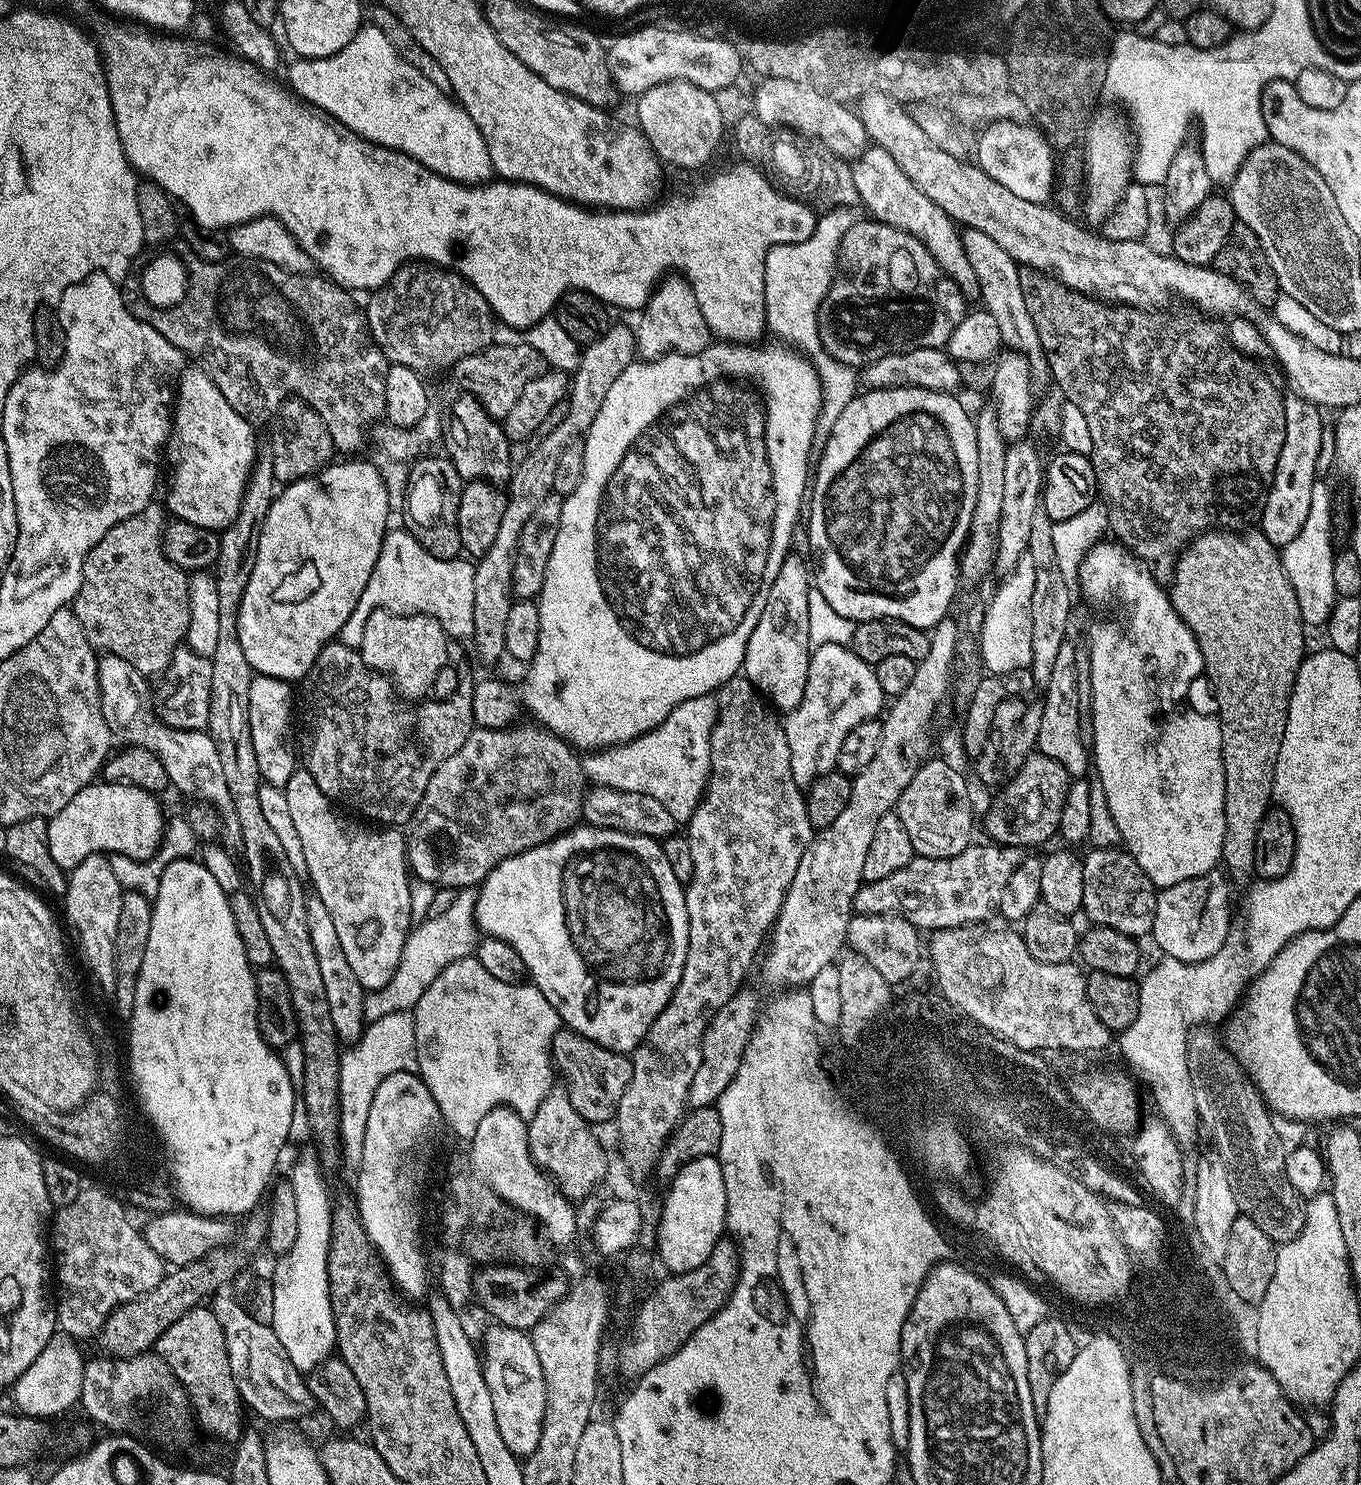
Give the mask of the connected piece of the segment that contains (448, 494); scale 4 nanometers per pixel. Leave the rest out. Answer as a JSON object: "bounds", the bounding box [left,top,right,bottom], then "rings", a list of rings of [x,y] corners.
{"bounds":[408,454,466,560],"rings":[[[425,454],[411,465],[408,472],[408,520],[410,531],[434,558],[455,560],[461,555],[458,536],[458,506],[466,481],[454,470],[447,455]]]}

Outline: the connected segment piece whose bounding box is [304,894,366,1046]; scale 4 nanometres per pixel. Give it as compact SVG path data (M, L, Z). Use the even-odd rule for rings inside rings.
M315 894L309 895L304 905L306 906L306 926L310 926L310 942L314 946L314 955L318 957L318 971L322 973L322 982L326 986L326 1002L330 1002L330 1019L334 1022L336 1039L351 1046L363 1035L366 1027L364 1016L366 989L358 982L358 978L354 978L354 970L350 970L350 962L346 962L346 953L342 950L342 941L338 938L334 918L330 918L330 910L326 910L322 898L318 898Z

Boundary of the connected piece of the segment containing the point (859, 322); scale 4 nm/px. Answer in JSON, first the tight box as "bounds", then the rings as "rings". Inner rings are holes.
{"bounds":[816,218,966,366],"rings":[[[861,218],[842,238],[838,267],[828,286],[826,298],[820,304],[816,325],[822,346],[838,362],[863,366],[886,354],[918,350],[919,348],[944,348],[954,326],[966,314],[966,299],[959,286],[938,266],[934,254],[910,233],[886,225],[873,218]]]}

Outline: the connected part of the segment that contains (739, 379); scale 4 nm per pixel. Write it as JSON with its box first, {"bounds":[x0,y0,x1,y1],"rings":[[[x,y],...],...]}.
{"bounds":[520,342,822,750],"rings":[[[713,342],[713,343],[711,343],[711,344],[709,344],[709,346],[708,346],[708,348],[707,348],[707,349],[706,349],[706,350],[702,350],[702,351],[701,351],[701,352],[699,352],[699,353],[698,353],[698,354],[678,354],[678,353],[677,353],[677,352],[668,352],[668,353],[666,353],[666,355],[664,355],[664,356],[660,356],[660,357],[658,357],[658,359],[657,359],[657,360],[645,360],[645,361],[643,361],[643,362],[633,362],[633,363],[631,363],[631,364],[628,364],[628,365],[627,365],[627,366],[626,366],[626,370],[622,370],[622,374],[618,374],[618,378],[614,378],[614,382],[613,382],[613,383],[612,383],[612,385],[611,385],[611,386],[610,386],[610,390],[606,390],[606,398],[602,398],[602,406],[601,406],[601,407],[600,407],[600,409],[599,409],[599,410],[598,410],[598,414],[597,414],[597,415],[596,415],[596,417],[595,417],[595,418],[594,418],[594,422],[593,422],[593,423],[592,423],[592,425],[590,425],[590,427],[589,427],[589,428],[588,428],[588,430],[587,430],[587,432],[585,432],[585,433],[583,433],[583,436],[582,436],[582,443],[583,443],[583,445],[584,445],[584,461],[583,461],[583,462],[582,462],[582,478],[581,478],[581,479],[580,479],[580,481],[579,481],[579,482],[578,482],[578,486],[574,486],[574,490],[573,490],[573,491],[572,491],[572,492],[569,492],[569,493],[567,493],[567,495],[565,495],[565,496],[564,496],[564,497],[563,497],[563,501],[564,501],[564,505],[563,505],[563,506],[562,506],[562,518],[561,518],[561,519],[560,519],[560,525],[559,525],[559,526],[558,526],[558,538],[559,538],[559,540],[560,540],[560,604],[539,604],[539,605],[540,605],[540,641],[539,641],[539,642],[538,642],[538,650],[537,650],[537,651],[536,651],[536,653],[535,653],[535,654],[534,654],[534,658],[533,658],[533,659],[532,659],[532,660],[531,660],[531,662],[530,662],[530,663],[529,663],[529,664],[528,664],[528,665],[527,665],[527,668],[528,668],[528,684],[524,684],[524,685],[522,685],[522,686],[521,686],[521,688],[520,688],[520,700],[521,700],[521,702],[522,702],[522,703],[524,703],[524,708],[525,708],[525,710],[526,710],[526,711],[528,711],[528,712],[529,712],[529,714],[530,714],[530,715],[532,715],[532,716],[533,716],[533,717],[532,717],[532,716],[529,716],[529,717],[531,717],[531,719],[532,719],[532,720],[533,720],[533,721],[535,721],[535,723],[536,723],[536,724],[537,724],[537,725],[539,725],[539,727],[542,727],[542,728],[546,728],[546,729],[548,729],[548,731],[549,731],[549,732],[552,732],[552,733],[554,733],[554,734],[555,734],[555,735],[556,735],[556,736],[559,736],[559,737],[560,737],[560,739],[562,739],[562,740],[565,740],[565,742],[567,742],[567,743],[568,743],[568,744],[571,744],[571,745],[572,745],[572,747],[573,747],[573,749],[576,749],[576,750],[581,750],[581,749],[580,749],[580,748],[584,748],[584,749],[583,749],[583,750],[599,750],[599,749],[601,749],[601,748],[613,748],[613,747],[614,747],[614,746],[615,746],[615,744],[625,744],[625,743],[626,743],[626,742],[630,742],[630,741],[631,741],[631,740],[633,740],[633,739],[634,739],[634,738],[638,738],[638,737],[639,737],[639,736],[641,736],[641,735],[642,735],[642,734],[646,734],[646,733],[647,733],[647,732],[649,732],[649,731],[650,731],[650,730],[654,730],[654,729],[655,729],[655,728],[656,728],[656,727],[658,727],[658,725],[659,725],[659,724],[661,724],[661,722],[663,722],[663,720],[665,720],[665,719],[666,719],[666,717],[668,717],[668,716],[669,716],[669,714],[670,714],[670,713],[671,713],[671,712],[672,712],[672,710],[673,710],[673,708],[676,708],[676,707],[678,707],[678,706],[679,706],[679,705],[680,705],[680,704],[681,704],[681,703],[682,703],[682,702],[686,702],[686,701],[687,701],[687,700],[689,700],[689,699],[690,699],[690,698],[698,698],[698,697],[699,697],[699,696],[706,696],[706,695],[709,695],[709,694],[712,694],[712,693],[715,693],[715,692],[716,692],[716,691],[717,691],[717,690],[718,690],[718,689],[719,689],[719,688],[720,688],[720,687],[722,687],[722,685],[723,685],[723,684],[725,684],[725,682],[727,682],[727,680],[729,680],[729,678],[730,678],[730,677],[731,677],[731,676],[734,676],[734,675],[737,675],[737,673],[739,673],[739,672],[740,672],[740,671],[741,671],[741,669],[743,669],[743,667],[744,667],[744,651],[745,651],[745,650],[746,650],[746,646],[747,646],[747,645],[748,645],[748,639],[749,639],[749,638],[750,638],[750,634],[751,634],[751,633],[752,633],[752,631],[753,631],[753,630],[754,630],[754,626],[758,626],[758,618],[762,618],[762,610],[763,610],[763,609],[764,609],[764,607],[765,607],[765,606],[766,606],[766,598],[767,598],[767,597],[768,597],[768,595],[769,595],[769,594],[770,594],[770,586],[774,586],[774,578],[778,578],[778,570],[779,570],[779,569],[780,569],[780,567],[781,567],[781,566],[782,566],[782,562],[783,562],[783,561],[784,561],[784,559],[786,559],[786,557],[788,557],[788,555],[789,555],[789,554],[790,554],[790,549],[791,549],[791,548],[788,548],[788,547],[790,547],[790,546],[791,546],[791,544],[792,544],[792,531],[794,531],[794,530],[795,530],[795,528],[796,528],[796,519],[798,519],[798,518],[799,518],[799,516],[800,516],[800,519],[801,519],[801,516],[802,516],[802,508],[801,508],[801,512],[800,512],[800,503],[802,503],[802,502],[803,502],[803,500],[804,500],[804,503],[805,503],[805,500],[806,500],[806,489],[807,489],[807,488],[808,488],[808,487],[809,487],[809,484],[810,484],[810,464],[809,464],[809,468],[808,468],[808,455],[810,455],[810,454],[811,454],[811,452],[812,452],[812,444],[813,444],[813,445],[814,445],[814,441],[815,441],[815,440],[816,440],[816,419],[818,419],[818,417],[820,417],[820,403],[821,403],[821,402],[822,402],[822,390],[821,390],[821,389],[820,389],[820,379],[819,379],[819,378],[818,378],[818,374],[817,374],[817,373],[816,373],[816,371],[815,371],[815,370],[814,370],[814,366],[813,366],[813,365],[812,365],[812,364],[811,364],[811,363],[810,363],[810,361],[809,361],[809,360],[808,360],[808,359],[807,359],[807,358],[806,358],[806,357],[805,357],[805,356],[802,356],[802,355],[800,355],[800,353],[799,353],[799,352],[797,352],[797,351],[796,351],[796,349],[795,349],[795,348],[793,348],[793,347],[791,347],[791,346],[789,346],[789,345],[788,345],[788,344],[787,344],[787,343],[784,343],[784,342],[772,342],[772,343],[776,343],[776,344],[764,344],[764,343],[761,343],[761,344],[760,344],[760,345],[759,345],[759,346],[757,346],[757,345],[756,345],[756,344],[755,344],[755,343],[750,343],[750,344],[734,344],[734,343],[731,343],[731,342]]]}

